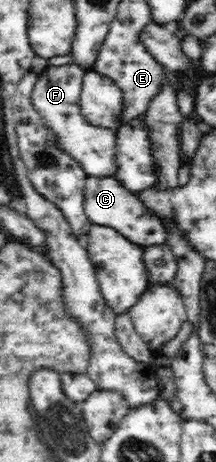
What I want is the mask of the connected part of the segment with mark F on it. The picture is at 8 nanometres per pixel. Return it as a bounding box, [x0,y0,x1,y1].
[32,63,117,177]

